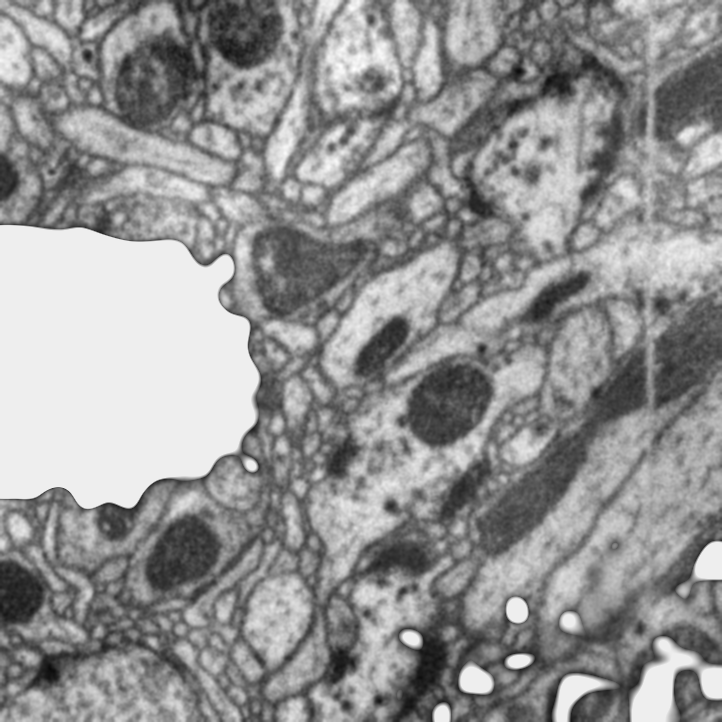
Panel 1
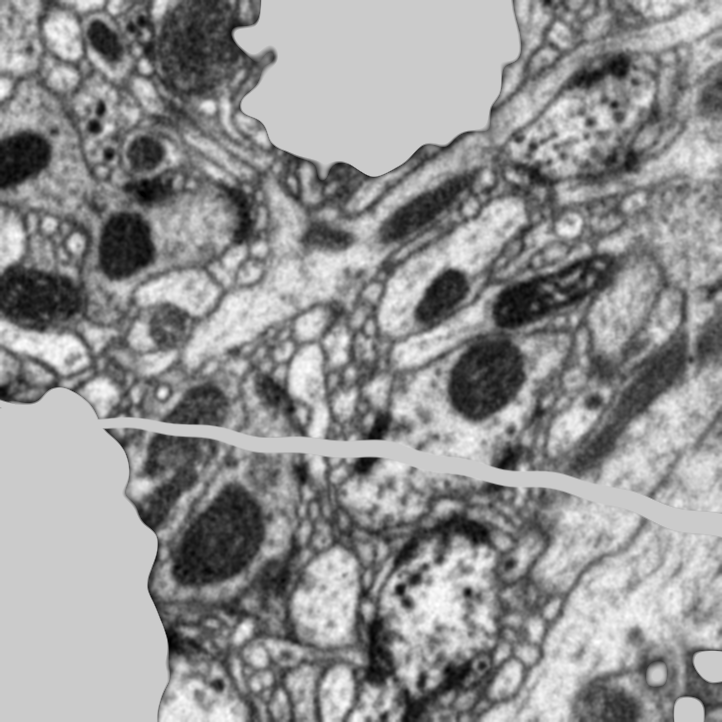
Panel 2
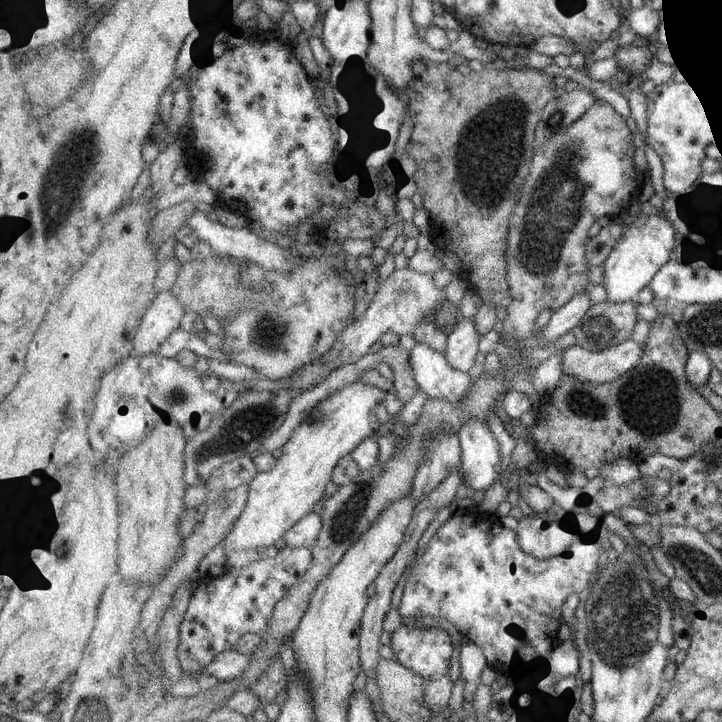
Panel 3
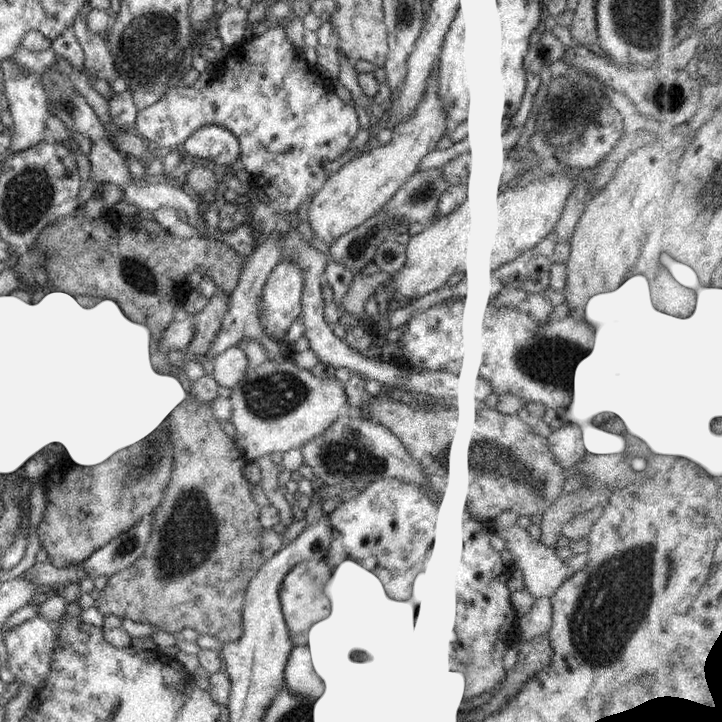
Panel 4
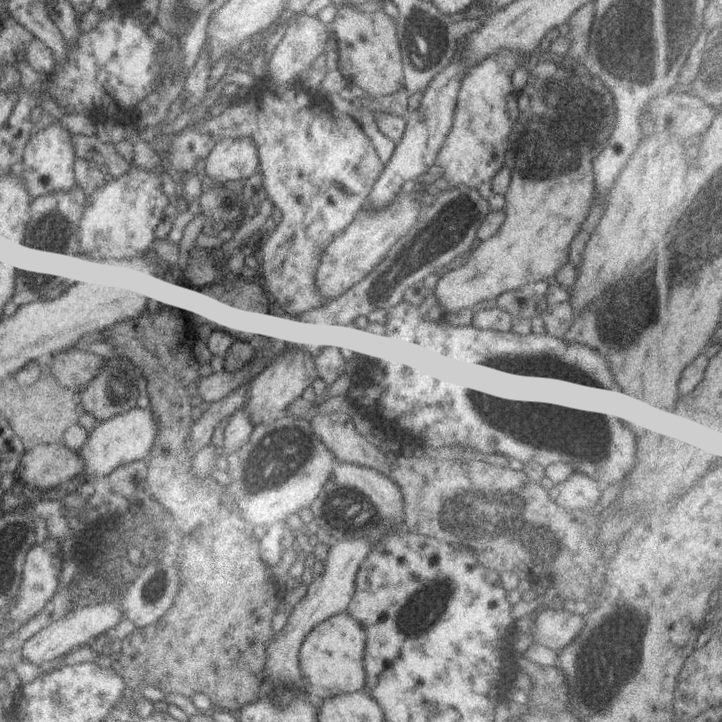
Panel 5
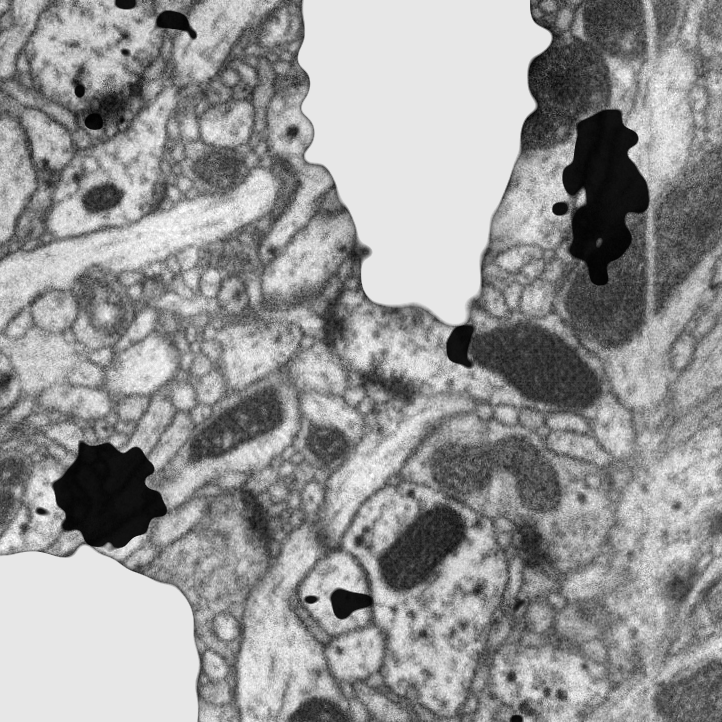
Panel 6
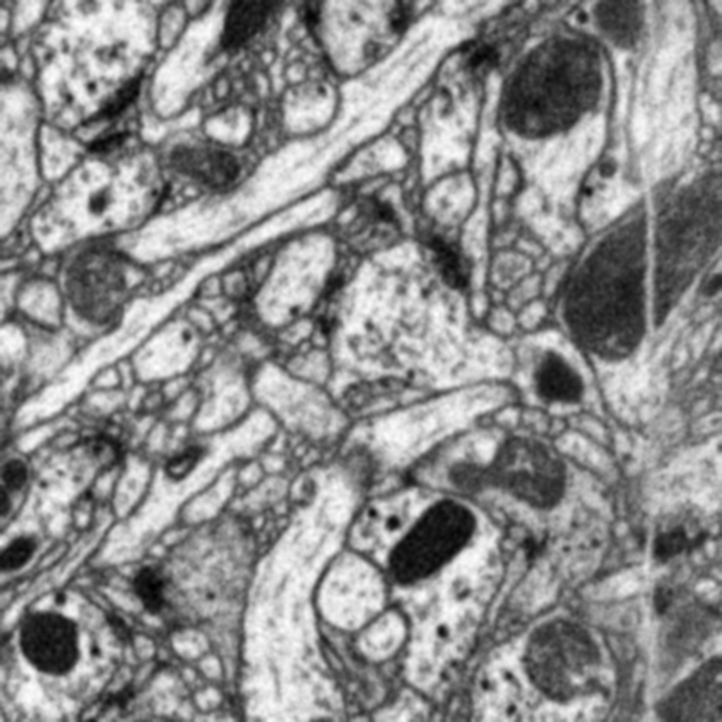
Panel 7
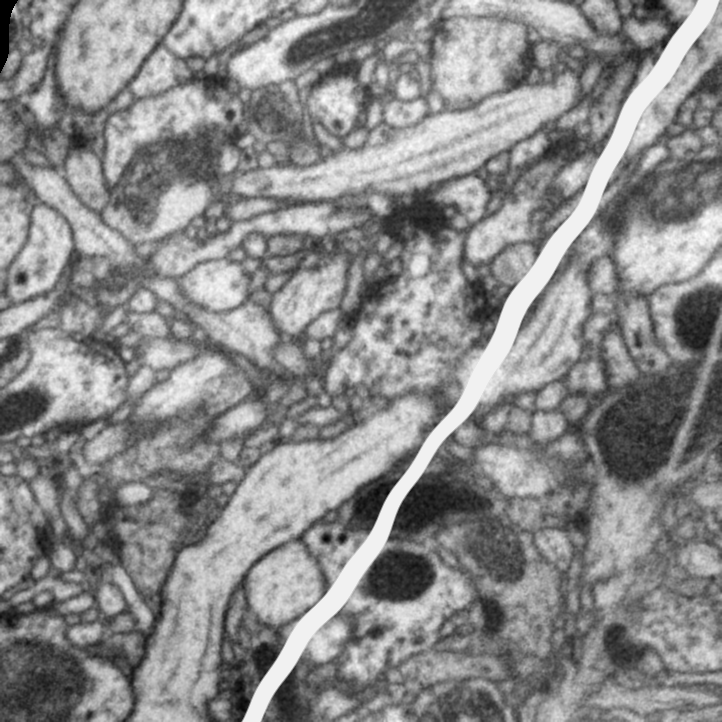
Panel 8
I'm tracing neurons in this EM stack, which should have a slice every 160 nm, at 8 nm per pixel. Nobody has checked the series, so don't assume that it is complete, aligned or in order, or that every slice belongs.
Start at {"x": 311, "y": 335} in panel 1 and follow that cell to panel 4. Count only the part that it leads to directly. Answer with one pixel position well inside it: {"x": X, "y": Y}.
{"x": 229, "y": 368}

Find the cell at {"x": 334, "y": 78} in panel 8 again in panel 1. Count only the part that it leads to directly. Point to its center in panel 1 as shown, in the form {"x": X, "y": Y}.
{"x": 209, "y": 137}

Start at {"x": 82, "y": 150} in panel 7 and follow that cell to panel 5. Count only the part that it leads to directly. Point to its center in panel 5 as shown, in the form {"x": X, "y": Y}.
{"x": 49, "y": 160}

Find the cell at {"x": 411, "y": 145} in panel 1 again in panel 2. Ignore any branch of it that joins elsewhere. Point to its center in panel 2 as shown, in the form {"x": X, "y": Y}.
{"x": 370, "y": 190}

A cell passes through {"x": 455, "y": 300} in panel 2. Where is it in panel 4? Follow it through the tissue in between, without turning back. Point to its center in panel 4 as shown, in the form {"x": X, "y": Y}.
{"x": 518, "y": 219}

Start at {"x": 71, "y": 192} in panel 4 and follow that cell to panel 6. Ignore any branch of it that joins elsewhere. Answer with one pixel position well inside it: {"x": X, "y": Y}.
{"x": 30, "y": 225}

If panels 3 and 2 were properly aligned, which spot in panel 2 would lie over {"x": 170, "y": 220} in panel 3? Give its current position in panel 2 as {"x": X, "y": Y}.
{"x": 554, "y": 533}

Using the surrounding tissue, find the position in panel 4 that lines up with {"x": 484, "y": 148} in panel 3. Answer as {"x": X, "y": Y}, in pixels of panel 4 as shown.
{"x": 190, "y": 545}

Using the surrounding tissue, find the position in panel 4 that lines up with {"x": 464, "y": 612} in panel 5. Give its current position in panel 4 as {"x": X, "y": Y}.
{"x": 468, "y": 562}

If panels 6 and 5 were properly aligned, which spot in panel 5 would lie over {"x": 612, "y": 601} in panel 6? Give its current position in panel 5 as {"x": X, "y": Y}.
{"x": 621, "y": 652}

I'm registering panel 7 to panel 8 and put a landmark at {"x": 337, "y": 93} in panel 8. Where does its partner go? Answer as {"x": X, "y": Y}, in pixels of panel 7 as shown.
{"x": 228, "y": 112}

